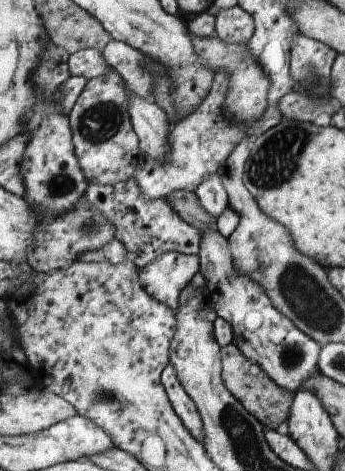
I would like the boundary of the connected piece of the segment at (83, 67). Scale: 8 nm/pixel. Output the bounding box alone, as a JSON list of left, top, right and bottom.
[67,48,113,81]

